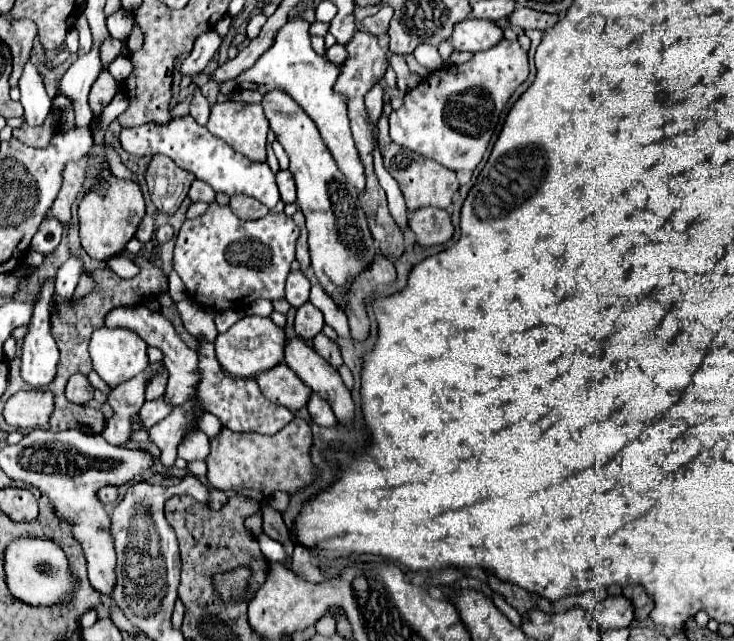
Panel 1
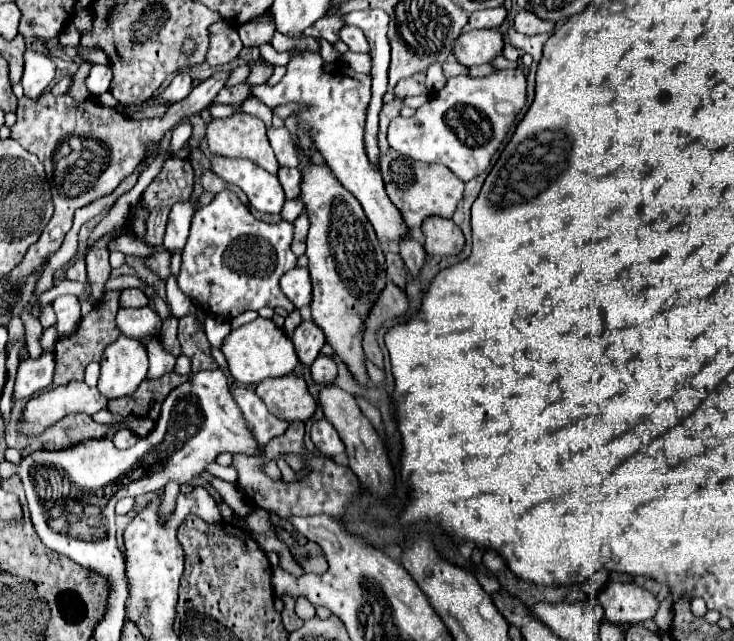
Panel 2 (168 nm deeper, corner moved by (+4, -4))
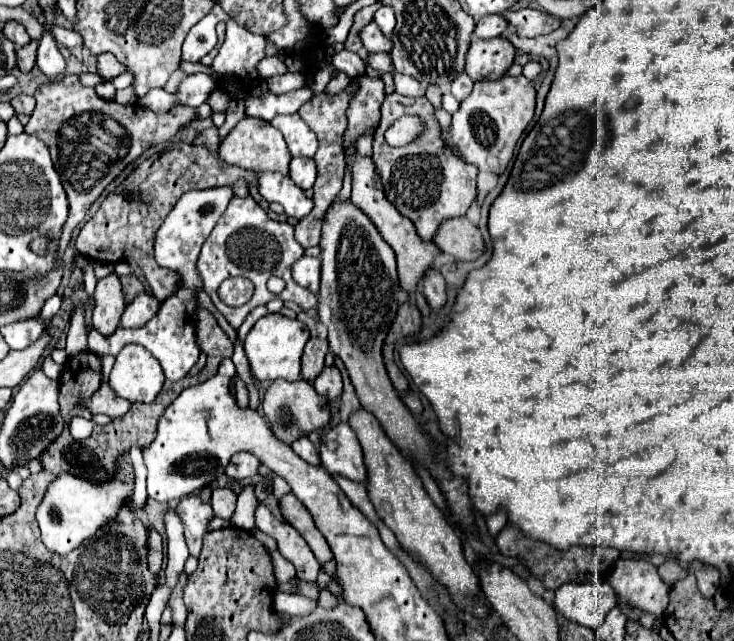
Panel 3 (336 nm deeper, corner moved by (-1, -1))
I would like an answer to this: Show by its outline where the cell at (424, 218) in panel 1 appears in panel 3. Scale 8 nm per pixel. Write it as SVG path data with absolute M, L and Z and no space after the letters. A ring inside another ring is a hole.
M467 218L443 220L433 242L441 252L451 254L457 260L477 260L485 248L479 228Z

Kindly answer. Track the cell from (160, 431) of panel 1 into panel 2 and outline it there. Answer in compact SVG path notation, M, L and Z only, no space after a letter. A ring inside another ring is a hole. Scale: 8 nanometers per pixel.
M168 483L164 493L162 493L162 501L160 501L160 507L158 507L158 521L160 525L164 525L168 521L168 517L174 513L176 509L176 497L180 493L180 487L176 483Z

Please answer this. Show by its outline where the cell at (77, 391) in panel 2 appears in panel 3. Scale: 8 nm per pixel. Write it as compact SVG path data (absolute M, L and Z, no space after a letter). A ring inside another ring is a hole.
M103 382L91 398L79 400L79 406L87 408L91 414L107 414L111 418L117 418L117 416L123 416L129 410L131 402L115 396L115 392L109 388L109 384Z

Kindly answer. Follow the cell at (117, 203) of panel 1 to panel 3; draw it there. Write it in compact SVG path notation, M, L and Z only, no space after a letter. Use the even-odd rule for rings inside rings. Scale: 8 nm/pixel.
M113 272L97 282L95 288L95 308L91 312L93 326L101 334L113 334L120 325L120 318L127 302L123 300L119 276Z

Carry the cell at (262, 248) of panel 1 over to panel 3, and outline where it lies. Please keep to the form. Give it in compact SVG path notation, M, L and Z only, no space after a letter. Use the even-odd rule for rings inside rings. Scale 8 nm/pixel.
M245 196L245 198L233 198L227 206L227 210L223 212L223 216L219 218L217 226L211 230L209 238L203 242L203 248L201 248L201 254L199 254L199 260L197 260L197 274L201 276L201 282L203 282L203 290L211 296L215 308L227 318L227 322L237 330L245 316L257 308L257 306L263 306L267 304L269 300L273 298L281 298L281 300L293 300L301 306L301 310L309 310L309 308L315 308L317 306L317 298L309 292L309 290L303 290L301 286L297 286L291 278L291 266L295 260L299 260L303 256L303 248L301 244L295 240L293 236L293 226L289 222L277 222L277 220L271 220L267 216L267 212L251 198L251 196ZM231 276L243 276L243 278L249 278L255 286L255 292L251 296L249 302L245 302L243 306L227 306L219 300L217 296L217 288L223 280L231 278ZM271 276L279 276L285 280L285 290L281 294L271 294L267 290L267 280Z

